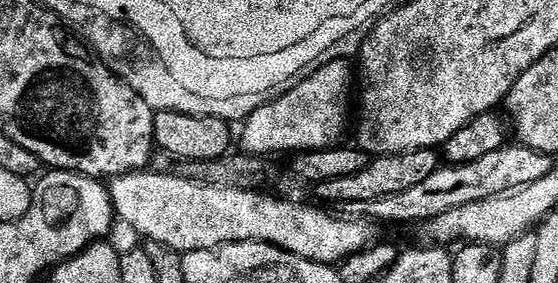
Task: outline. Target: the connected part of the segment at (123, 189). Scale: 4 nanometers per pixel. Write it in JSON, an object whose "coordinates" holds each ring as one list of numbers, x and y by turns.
{"coordinates":[[152,170,135,171,131,175,118,175,116,179,108,184,109,195,113,199,113,207,118,220,121,219,129,227,134,227,141,235,146,235,146,240,158,243,159,245,167,245,172,251,184,253,187,251,198,251,199,249,215,249,222,247,228,243,270,243,273,247,283,249,287,253,291,253,295,257,303,257,307,261,315,261,316,263,328,263,330,265,340,265,347,257,351,257,355,253,365,251,368,247,378,242,379,231,378,224,367,219,354,219,346,217,344,214,332,215,329,211,320,211,317,207,308,207,305,203,292,203,289,199,276,199,273,195,265,195,269,193,258,193,255,191,240,191,239,189,215,189,211,185,199,185,195,181,183,181,179,177,171,177,170,175,154,175]]}

